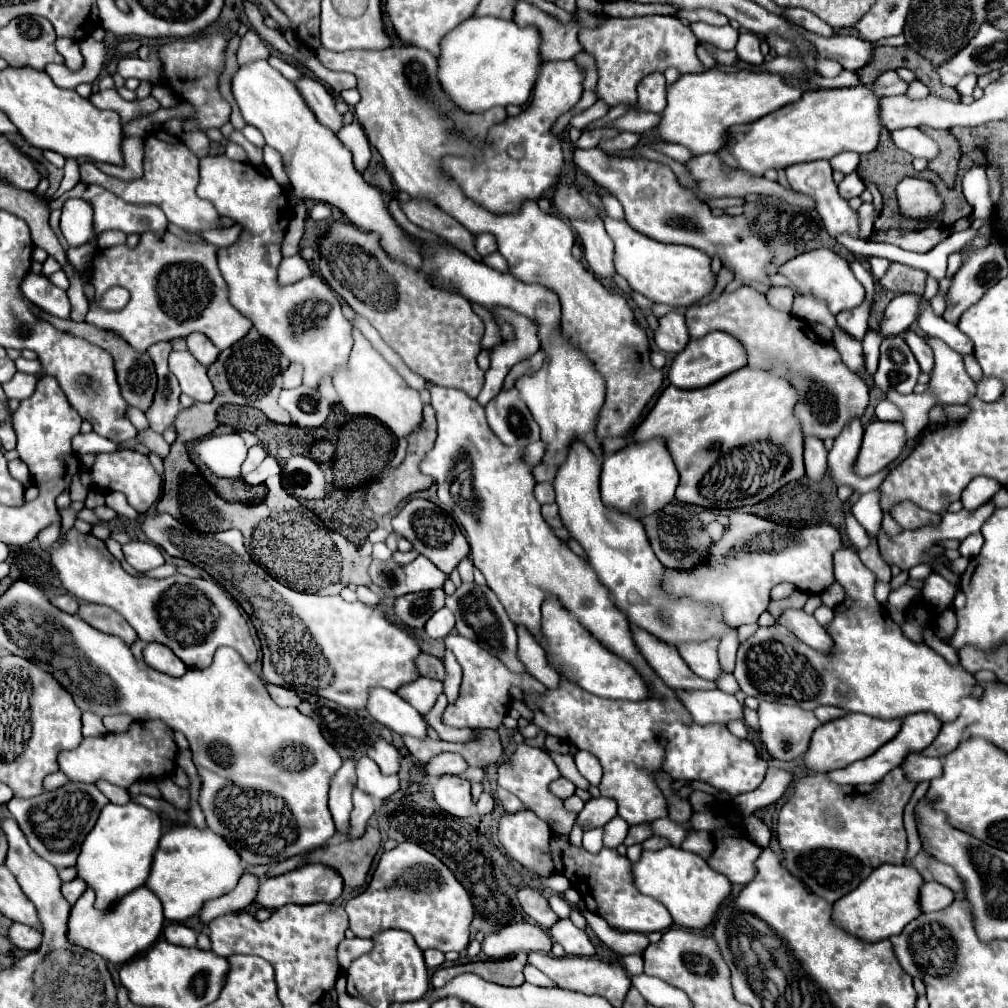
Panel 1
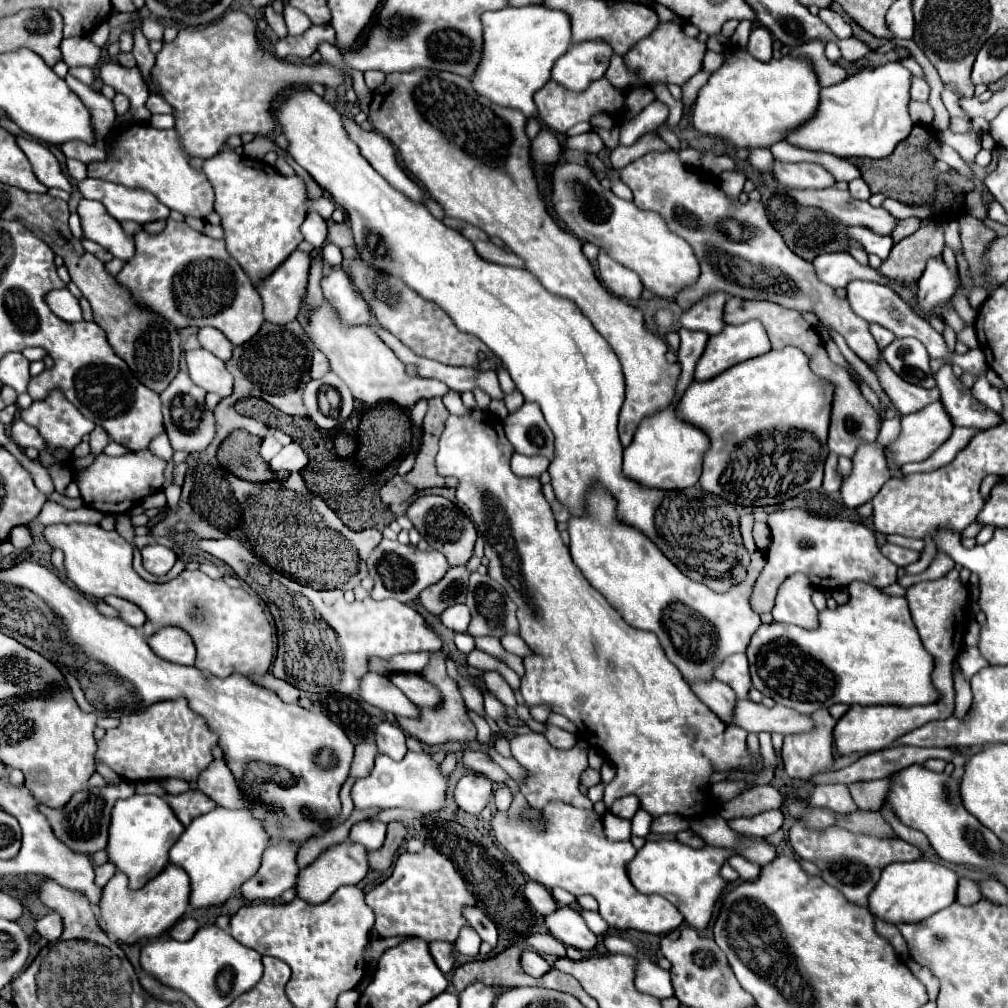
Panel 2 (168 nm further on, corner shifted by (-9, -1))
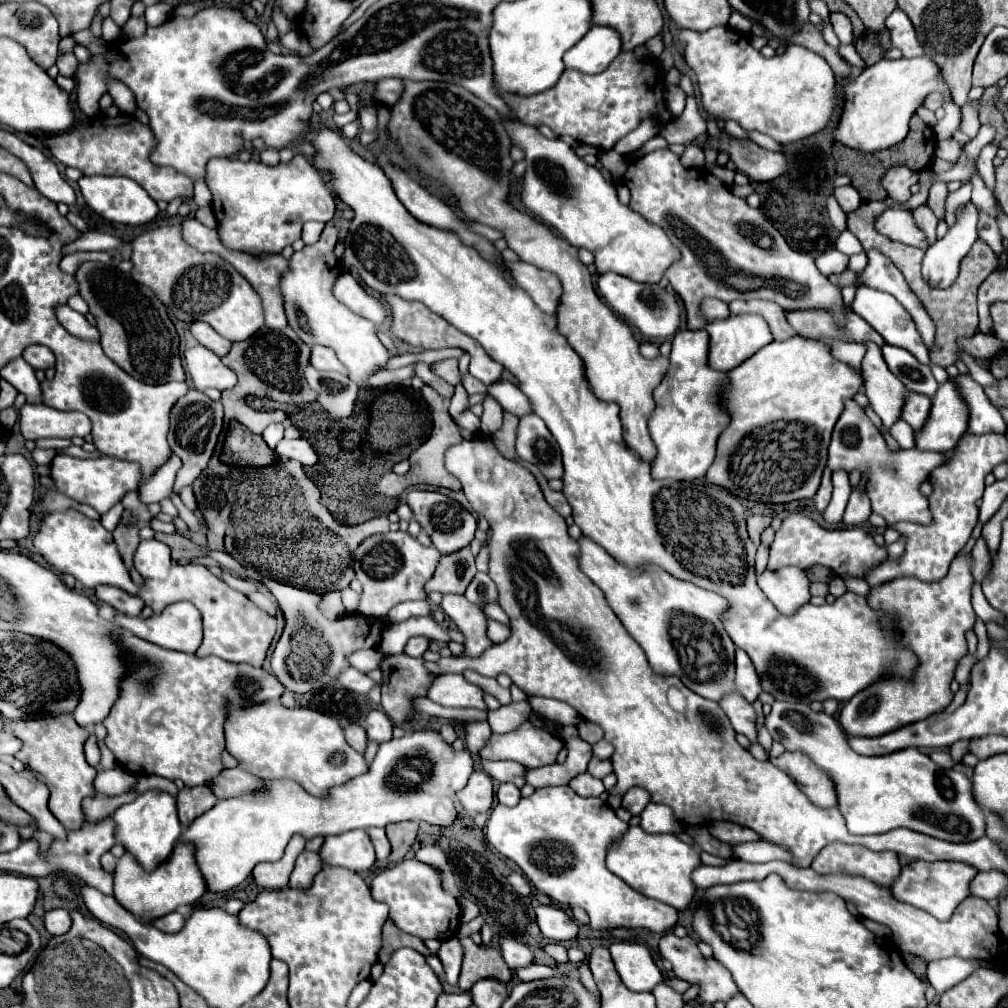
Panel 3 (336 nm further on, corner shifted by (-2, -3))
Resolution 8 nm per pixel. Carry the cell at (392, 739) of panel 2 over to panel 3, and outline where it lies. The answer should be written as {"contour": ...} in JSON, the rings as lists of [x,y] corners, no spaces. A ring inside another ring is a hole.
{"contour":[[[373,709],[367,715],[367,719],[365,719],[365,731],[367,731],[369,741],[375,741],[377,745],[381,745],[385,741],[391,741],[391,737],[393,737],[393,723],[391,723],[391,719],[383,711]]]}

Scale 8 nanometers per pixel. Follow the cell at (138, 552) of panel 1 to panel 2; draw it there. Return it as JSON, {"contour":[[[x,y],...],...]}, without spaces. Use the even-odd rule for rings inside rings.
{"contour":[[[152,543],[152,545],[146,545],[142,549],[142,559],[144,559],[144,567],[148,573],[162,577],[174,567],[176,553],[166,545]]]}

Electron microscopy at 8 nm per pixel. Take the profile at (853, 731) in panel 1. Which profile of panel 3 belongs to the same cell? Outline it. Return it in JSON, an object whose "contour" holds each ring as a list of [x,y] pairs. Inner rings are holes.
{"contour":[[[969,555],[957,557],[949,573],[935,583],[925,583],[915,577],[893,579],[883,587],[873,587],[867,601],[873,609],[891,613],[899,619],[901,643],[919,657],[919,667],[913,683],[885,679],[867,687],[855,699],[847,701],[839,713],[839,723],[847,737],[879,737],[897,731],[909,723],[927,719],[933,713],[945,711],[953,701],[949,683],[955,675],[959,659],[967,653],[965,631],[973,629],[975,611],[971,607],[973,577],[969,571]]]}

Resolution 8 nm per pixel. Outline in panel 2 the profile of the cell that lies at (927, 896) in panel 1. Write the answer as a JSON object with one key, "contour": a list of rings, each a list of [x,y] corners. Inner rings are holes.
{"contour":[[[962,877],[960,883],[958,883],[958,903],[962,903],[962,905],[974,905],[980,899],[982,899],[982,893],[978,889],[978,883],[974,879]]]}

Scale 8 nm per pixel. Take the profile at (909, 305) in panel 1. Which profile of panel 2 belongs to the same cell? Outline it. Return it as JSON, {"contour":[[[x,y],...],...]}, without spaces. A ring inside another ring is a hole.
{"contour":[[[930,259],[926,263],[926,269],[922,277],[918,279],[918,313],[928,313],[934,311],[938,303],[948,301],[954,291],[956,291],[956,281],[958,281],[958,269],[952,271],[944,259]]]}

